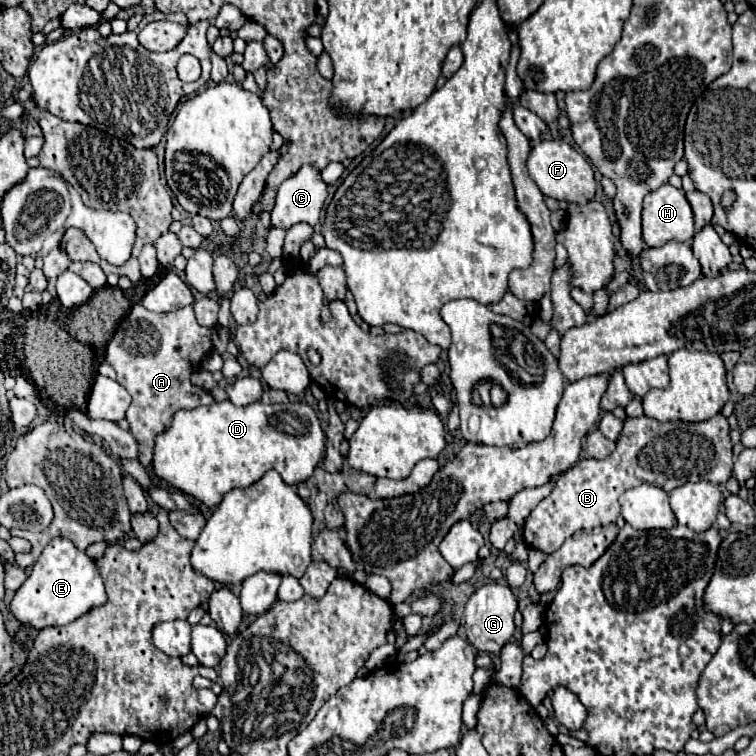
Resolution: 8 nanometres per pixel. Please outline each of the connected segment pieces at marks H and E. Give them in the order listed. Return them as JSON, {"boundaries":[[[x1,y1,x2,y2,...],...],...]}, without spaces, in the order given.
{"boundaries":[[[662,184,642,204,642,240,658,248,670,240,690,242,694,236,694,214,682,190]],[[54,538,40,554,36,564,32,566,26,582,14,592,10,602,10,612,22,622,36,630,48,626,64,626,106,602,104,582,98,574,98,568,86,552,78,550,66,538]]]}

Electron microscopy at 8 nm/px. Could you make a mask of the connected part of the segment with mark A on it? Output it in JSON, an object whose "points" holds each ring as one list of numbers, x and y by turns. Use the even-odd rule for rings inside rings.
{"points":[[134,304,118,324,114,336,106,346,104,358,116,370,116,380,132,394,132,404,126,412,126,420,130,424,130,434,140,446,138,456,144,466,152,464,150,456,154,438,170,424,170,418,176,410,214,404,210,392,204,392,190,382,192,372,196,372,192,362,202,362,210,352,210,328,196,322,192,306,156,314,142,308,142,304]]}

